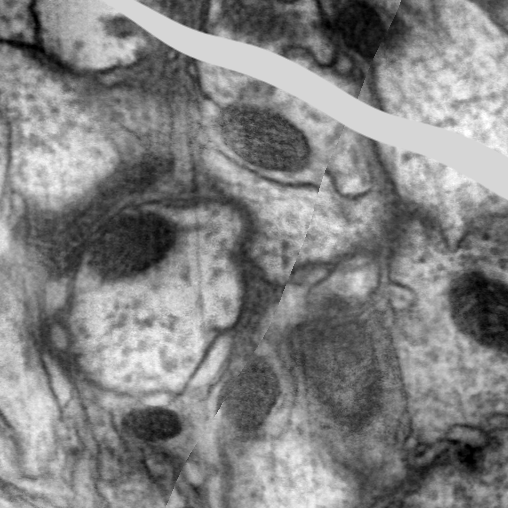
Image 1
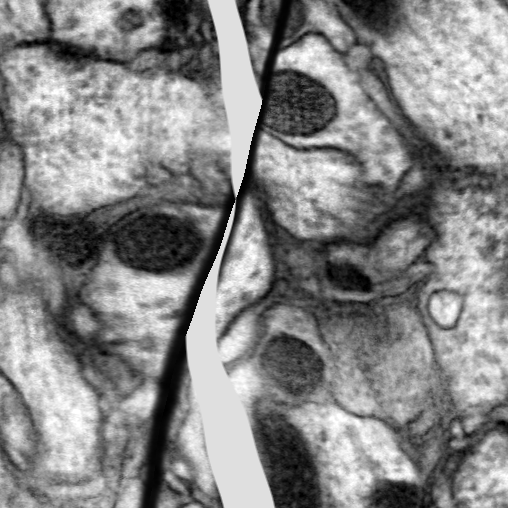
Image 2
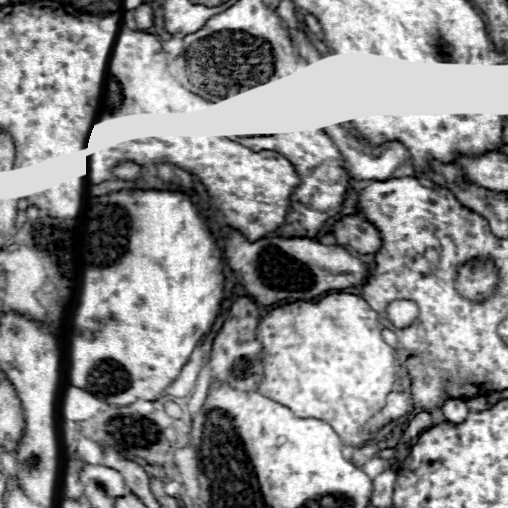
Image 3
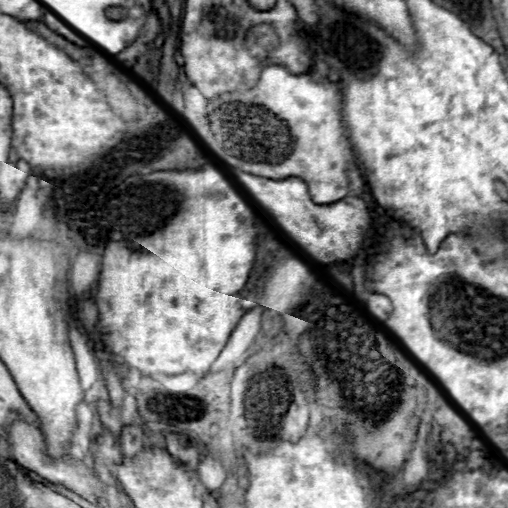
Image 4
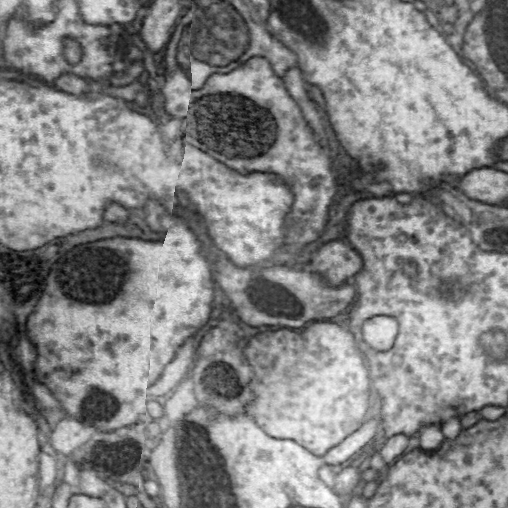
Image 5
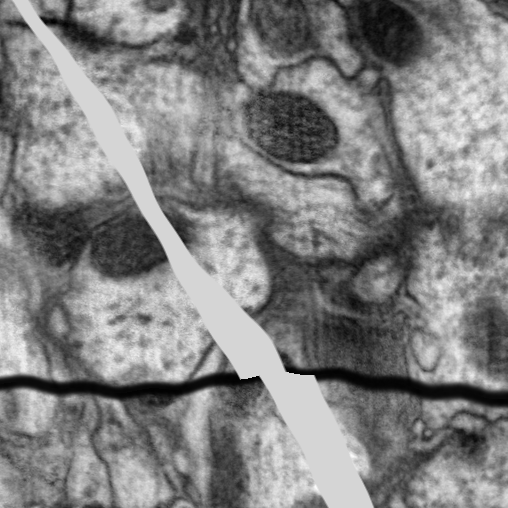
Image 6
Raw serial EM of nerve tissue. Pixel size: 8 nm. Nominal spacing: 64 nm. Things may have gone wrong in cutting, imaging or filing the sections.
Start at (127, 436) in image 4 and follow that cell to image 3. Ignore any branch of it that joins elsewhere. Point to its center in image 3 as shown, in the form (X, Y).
(103, 484)

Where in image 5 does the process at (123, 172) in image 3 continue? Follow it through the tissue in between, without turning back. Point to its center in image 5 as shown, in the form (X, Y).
(115, 213)

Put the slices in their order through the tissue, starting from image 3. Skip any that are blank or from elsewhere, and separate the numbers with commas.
3, 5, 2, 6, 1, 4

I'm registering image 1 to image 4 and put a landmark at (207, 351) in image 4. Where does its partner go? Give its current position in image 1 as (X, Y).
(184, 368)

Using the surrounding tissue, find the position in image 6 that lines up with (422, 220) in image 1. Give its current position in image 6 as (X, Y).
(441, 231)

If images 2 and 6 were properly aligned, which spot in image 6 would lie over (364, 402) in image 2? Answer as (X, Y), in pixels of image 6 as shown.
(337, 388)

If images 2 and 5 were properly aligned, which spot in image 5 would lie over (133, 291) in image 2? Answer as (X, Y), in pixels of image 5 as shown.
(66, 322)

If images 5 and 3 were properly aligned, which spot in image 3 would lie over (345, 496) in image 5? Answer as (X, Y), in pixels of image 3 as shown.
(371, 475)

